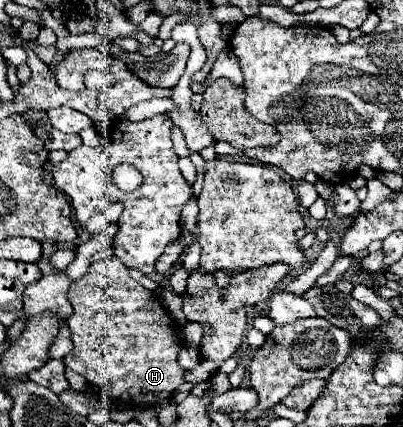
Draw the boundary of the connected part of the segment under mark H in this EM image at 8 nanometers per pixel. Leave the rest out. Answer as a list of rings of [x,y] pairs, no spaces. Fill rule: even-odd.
[[[117,256],[93,262],[87,276],[71,284],[69,302],[73,306],[73,316],[67,320],[67,324],[71,328],[73,350],[63,358],[67,368],[81,374],[87,382],[113,392],[113,396],[121,402],[155,406],[159,404],[159,400],[173,398],[175,388],[185,382],[185,370],[177,364],[177,352],[181,348],[179,332],[167,310],[153,296],[153,292],[145,290],[137,280],[133,280],[129,276],[129,270],[125,268],[125,264],[121,264]]]

